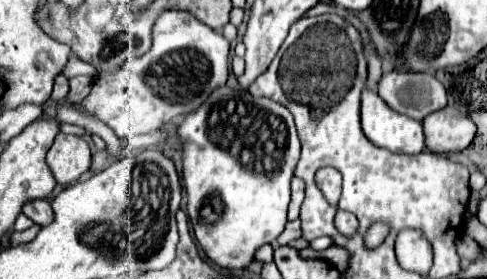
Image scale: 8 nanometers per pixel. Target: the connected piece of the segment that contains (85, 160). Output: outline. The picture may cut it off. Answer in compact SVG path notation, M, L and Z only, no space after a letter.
M58 133L46 161L54 179L66 187L90 169L92 155L88 143L82 137Z

